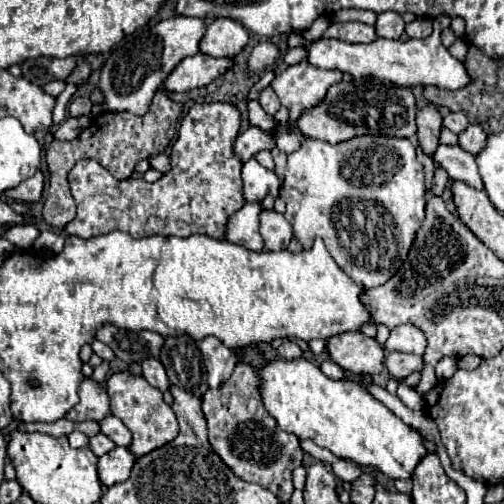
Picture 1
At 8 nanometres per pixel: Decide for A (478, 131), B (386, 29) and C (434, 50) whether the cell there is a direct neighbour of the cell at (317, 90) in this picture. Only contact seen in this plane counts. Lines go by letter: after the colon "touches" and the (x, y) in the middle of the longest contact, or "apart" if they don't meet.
A: apart
B: apart
C: touches (322, 68)

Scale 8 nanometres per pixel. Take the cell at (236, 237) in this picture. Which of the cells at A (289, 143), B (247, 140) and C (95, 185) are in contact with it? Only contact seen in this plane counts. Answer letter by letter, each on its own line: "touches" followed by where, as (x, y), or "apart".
A: apart
B: apart
C: touches (229, 220)

